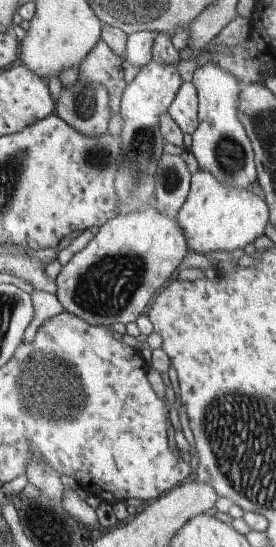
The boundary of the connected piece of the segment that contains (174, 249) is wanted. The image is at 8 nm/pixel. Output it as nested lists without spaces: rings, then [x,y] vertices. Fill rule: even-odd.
[[[154,202],[141,211],[117,215],[73,258],[56,279],[61,306],[93,326],[135,322],[154,297],[172,281],[173,273],[189,253],[187,239],[176,219],[159,213]]]

